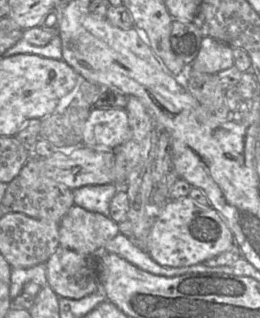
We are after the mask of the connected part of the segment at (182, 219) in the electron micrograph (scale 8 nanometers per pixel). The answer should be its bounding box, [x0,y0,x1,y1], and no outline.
[146,196,234,267]

